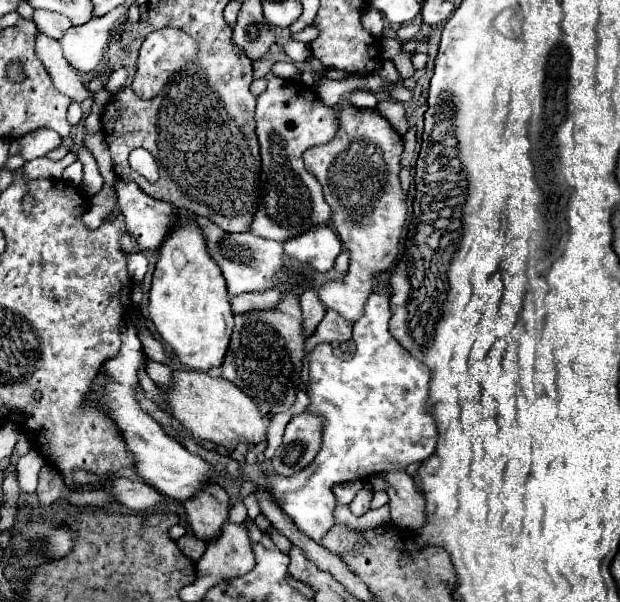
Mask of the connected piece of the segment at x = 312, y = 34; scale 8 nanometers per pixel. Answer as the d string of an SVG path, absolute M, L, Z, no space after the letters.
M308 24L308 26L306 26L302 32L294 34L292 38L294 38L294 40L300 40L300 42L306 42L306 44L308 44L308 42L312 42L314 38L318 38L318 28L316 28L314 24Z

